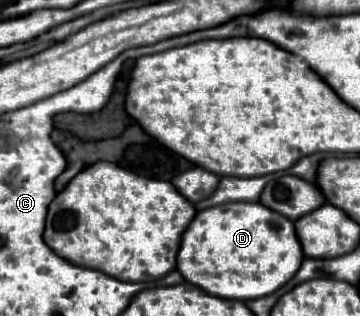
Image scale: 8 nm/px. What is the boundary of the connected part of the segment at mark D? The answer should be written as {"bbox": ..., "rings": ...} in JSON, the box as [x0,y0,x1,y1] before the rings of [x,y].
{"bbox":[177,202,303,300],"rings":[[[229,202],[197,212],[181,236],[177,270],[181,276],[211,296],[253,300],[287,284],[303,262],[295,226],[285,216],[257,202]]]}

